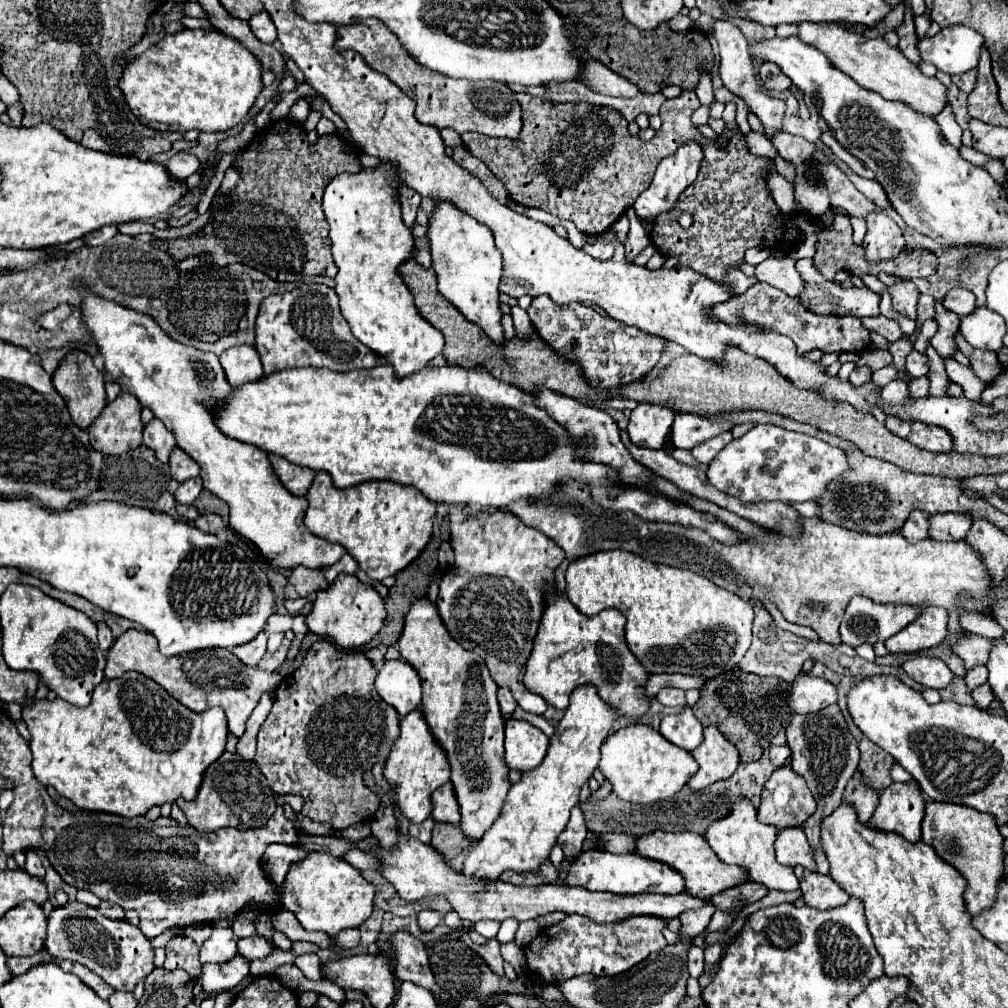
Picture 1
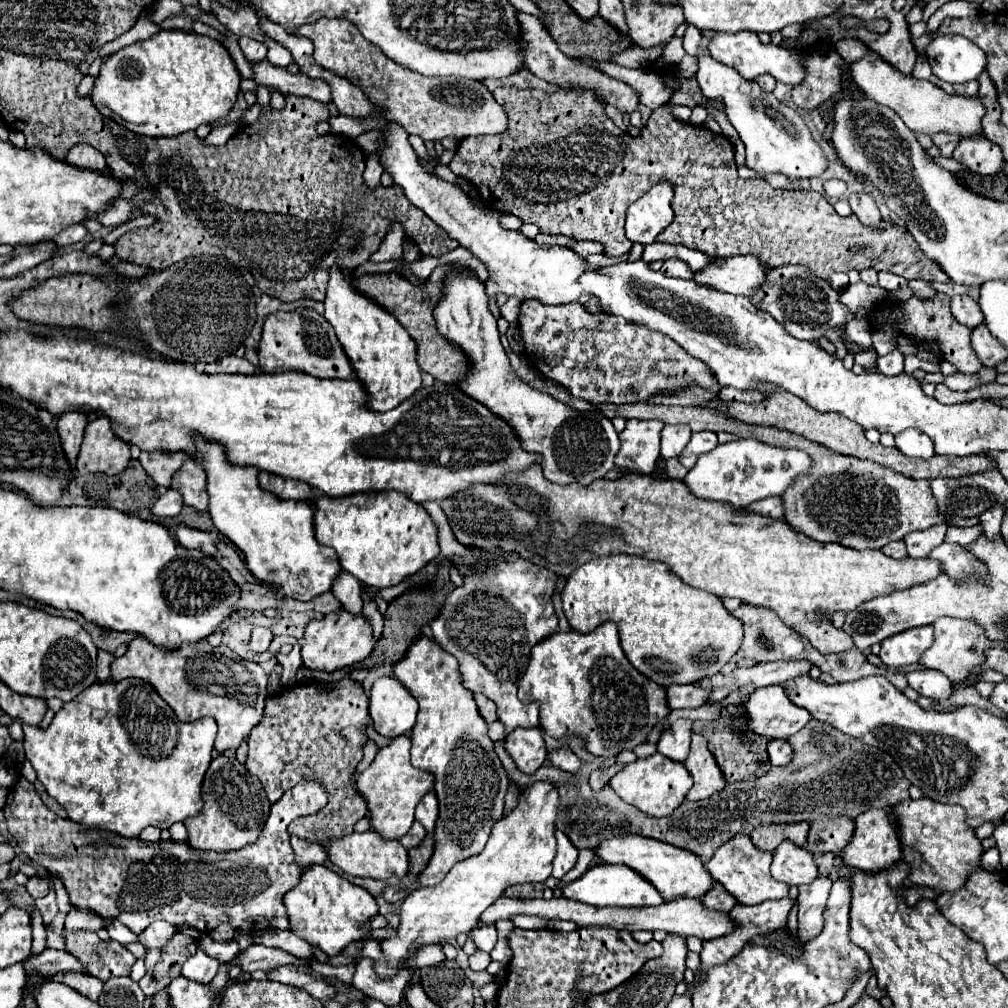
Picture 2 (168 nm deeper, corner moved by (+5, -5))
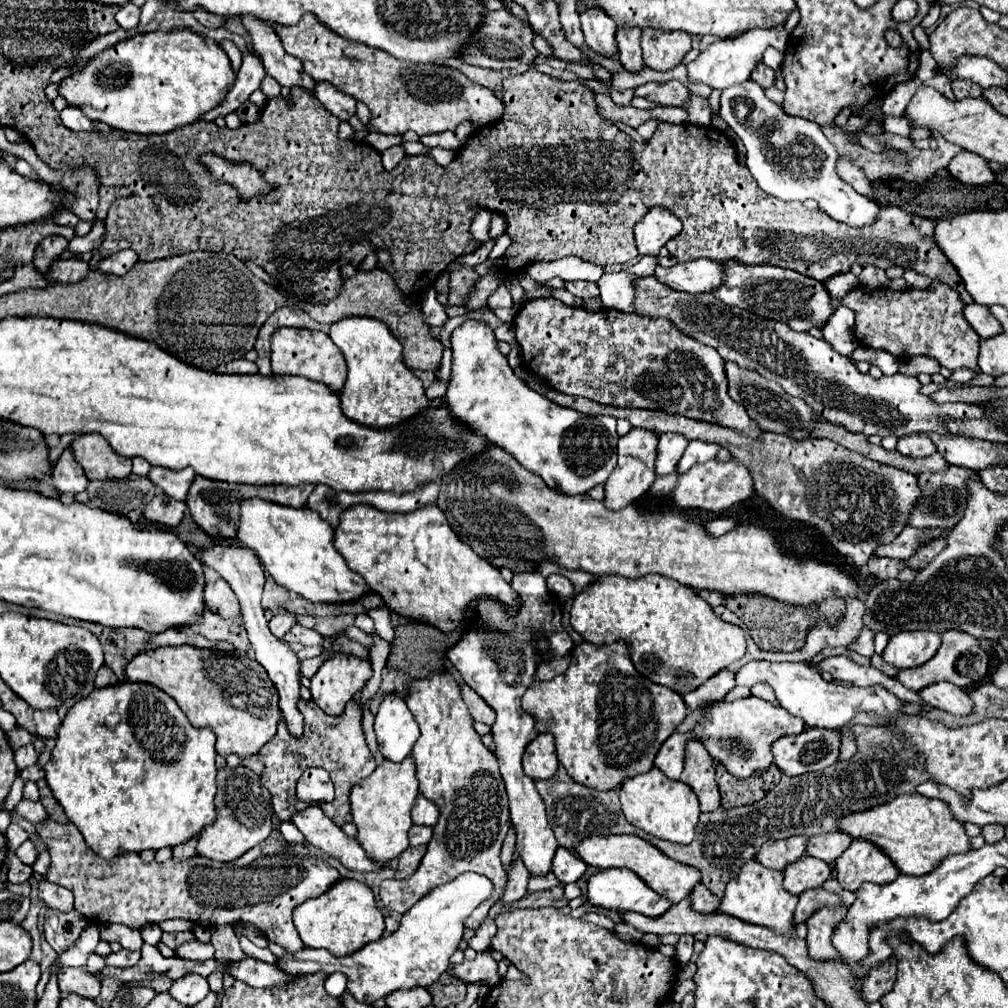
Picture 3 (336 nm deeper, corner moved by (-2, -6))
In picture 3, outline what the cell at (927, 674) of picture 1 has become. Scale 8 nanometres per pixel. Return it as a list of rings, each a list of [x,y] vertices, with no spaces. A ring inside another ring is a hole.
[[[939,682],[939,684],[929,684],[927,688],[919,690],[919,696],[941,710],[947,710],[951,714],[963,716],[969,714],[973,704],[969,700],[969,696],[965,694],[965,690],[961,690],[959,686],[953,686],[951,682]]]

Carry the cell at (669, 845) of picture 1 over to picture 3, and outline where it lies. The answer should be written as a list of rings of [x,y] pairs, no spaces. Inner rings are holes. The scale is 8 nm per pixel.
[[[619,834],[591,836],[591,838],[581,840],[575,846],[575,854],[579,858],[583,858],[589,866],[595,866],[601,870],[605,870],[605,868],[629,868],[629,870],[633,870],[649,888],[653,888],[663,898],[671,900],[673,904],[683,900],[683,898],[689,898],[693,888],[701,882],[697,868],[679,864],[677,860],[673,862],[667,854],[661,854],[659,848],[655,848],[653,844],[649,844],[647,840],[637,838],[637,836],[625,836],[625,834],[621,834],[621,836]]]

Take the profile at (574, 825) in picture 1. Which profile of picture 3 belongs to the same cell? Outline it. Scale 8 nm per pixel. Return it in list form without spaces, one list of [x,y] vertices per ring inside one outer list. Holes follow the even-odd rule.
[[[563,846],[557,848],[555,852],[555,858],[553,858],[553,874],[563,882],[563,884],[569,884],[569,882],[577,882],[587,870],[587,864],[573,854],[573,850],[567,850]]]

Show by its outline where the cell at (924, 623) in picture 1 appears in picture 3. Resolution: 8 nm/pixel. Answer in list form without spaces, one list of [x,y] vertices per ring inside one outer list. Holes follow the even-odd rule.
[[[927,630],[899,632],[889,640],[883,652],[883,658],[885,662],[893,664],[899,670],[915,668],[931,660],[939,650],[939,646],[941,646],[941,640],[937,632],[927,632]]]

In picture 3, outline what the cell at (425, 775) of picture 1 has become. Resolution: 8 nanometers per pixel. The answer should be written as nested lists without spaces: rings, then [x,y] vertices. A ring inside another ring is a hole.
[[[409,756],[403,762],[383,760],[383,764],[379,764],[371,776],[353,786],[351,810],[355,826],[359,830],[357,840],[369,858],[377,862],[389,862],[409,846],[407,832],[413,826],[411,808],[419,794],[421,792],[415,778],[415,762]]]

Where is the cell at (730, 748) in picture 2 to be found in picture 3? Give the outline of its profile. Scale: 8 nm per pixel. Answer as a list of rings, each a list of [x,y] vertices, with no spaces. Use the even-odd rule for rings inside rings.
[[[715,764],[715,766],[717,766],[717,784],[719,784],[721,798],[723,798],[721,800],[723,808],[751,804],[755,800],[761,800],[765,792],[769,792],[783,776],[781,770],[775,764],[771,764],[767,772],[755,772],[755,776],[747,780],[735,780],[733,776],[729,776],[729,772],[721,764]]]

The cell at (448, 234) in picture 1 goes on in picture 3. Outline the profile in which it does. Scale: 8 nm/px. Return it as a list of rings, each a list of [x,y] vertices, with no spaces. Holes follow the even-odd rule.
[[[465,320],[451,332],[451,350],[453,350],[453,372],[451,384],[447,388],[447,404],[451,414],[463,424],[471,424],[477,434],[487,436],[493,444],[503,446],[509,454],[513,454],[527,470],[539,474],[545,484],[563,490],[565,494],[585,494],[597,484],[605,484],[607,476],[615,470],[617,460],[617,440],[615,432],[617,420],[613,416],[599,414],[583,414],[571,408],[563,408],[553,404],[545,396],[531,390],[509,366],[507,356],[499,352],[497,338],[493,328],[483,320]]]

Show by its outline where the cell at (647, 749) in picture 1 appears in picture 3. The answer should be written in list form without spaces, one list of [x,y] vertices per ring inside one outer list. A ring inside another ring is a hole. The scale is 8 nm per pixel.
[[[653,766],[645,774],[627,778],[619,790],[619,796],[625,818],[647,834],[679,844],[689,844],[693,840],[695,824],[699,820],[701,810],[693,788],[687,788],[687,784],[683,784],[681,780],[667,780],[667,776],[663,776],[663,772]]]

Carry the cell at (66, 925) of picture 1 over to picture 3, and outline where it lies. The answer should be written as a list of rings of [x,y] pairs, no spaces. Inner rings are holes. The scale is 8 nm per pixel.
[[[121,950],[121,952],[111,952],[109,956],[105,956],[105,964],[107,966],[119,966],[119,968],[129,968],[135,966],[139,962],[141,954],[139,952],[131,952],[131,950]]]

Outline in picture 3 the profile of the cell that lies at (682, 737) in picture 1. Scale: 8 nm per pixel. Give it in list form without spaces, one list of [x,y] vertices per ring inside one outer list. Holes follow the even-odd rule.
[[[691,732],[687,734],[671,734],[655,756],[655,766],[665,772],[665,776],[677,780],[683,772],[683,752],[687,742],[691,740]]]

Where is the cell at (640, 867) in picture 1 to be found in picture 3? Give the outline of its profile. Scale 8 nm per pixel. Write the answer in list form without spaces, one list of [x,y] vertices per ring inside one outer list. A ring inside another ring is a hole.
[[[609,868],[593,874],[587,880],[587,900],[605,910],[619,910],[619,912],[633,910],[645,916],[661,916],[671,906],[667,898],[663,900],[663,896],[655,894],[655,890],[649,890],[647,884],[643,884],[643,880],[639,880],[639,876],[635,876],[635,872],[627,868]]]

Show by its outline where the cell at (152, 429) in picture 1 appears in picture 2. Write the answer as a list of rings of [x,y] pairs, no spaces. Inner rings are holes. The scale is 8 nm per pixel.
[[[142,453],[140,455],[140,465],[144,467],[144,471],[154,479],[156,485],[160,487],[170,487],[172,475],[182,467],[182,463],[186,461],[186,455],[168,455],[168,453]]]

